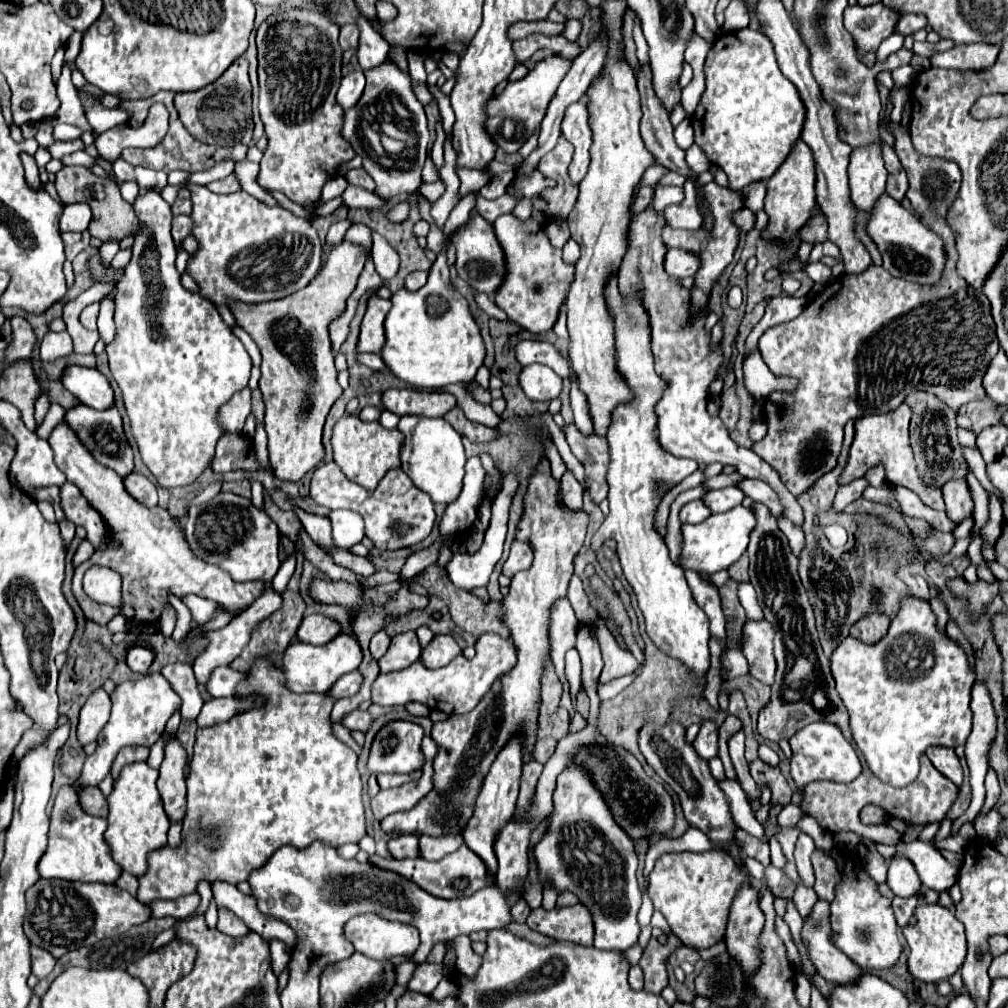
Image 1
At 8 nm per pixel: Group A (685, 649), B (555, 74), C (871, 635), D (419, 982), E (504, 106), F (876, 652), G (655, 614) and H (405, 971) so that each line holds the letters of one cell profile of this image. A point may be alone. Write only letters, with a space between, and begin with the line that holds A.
A G
B E
C
D
F
H

